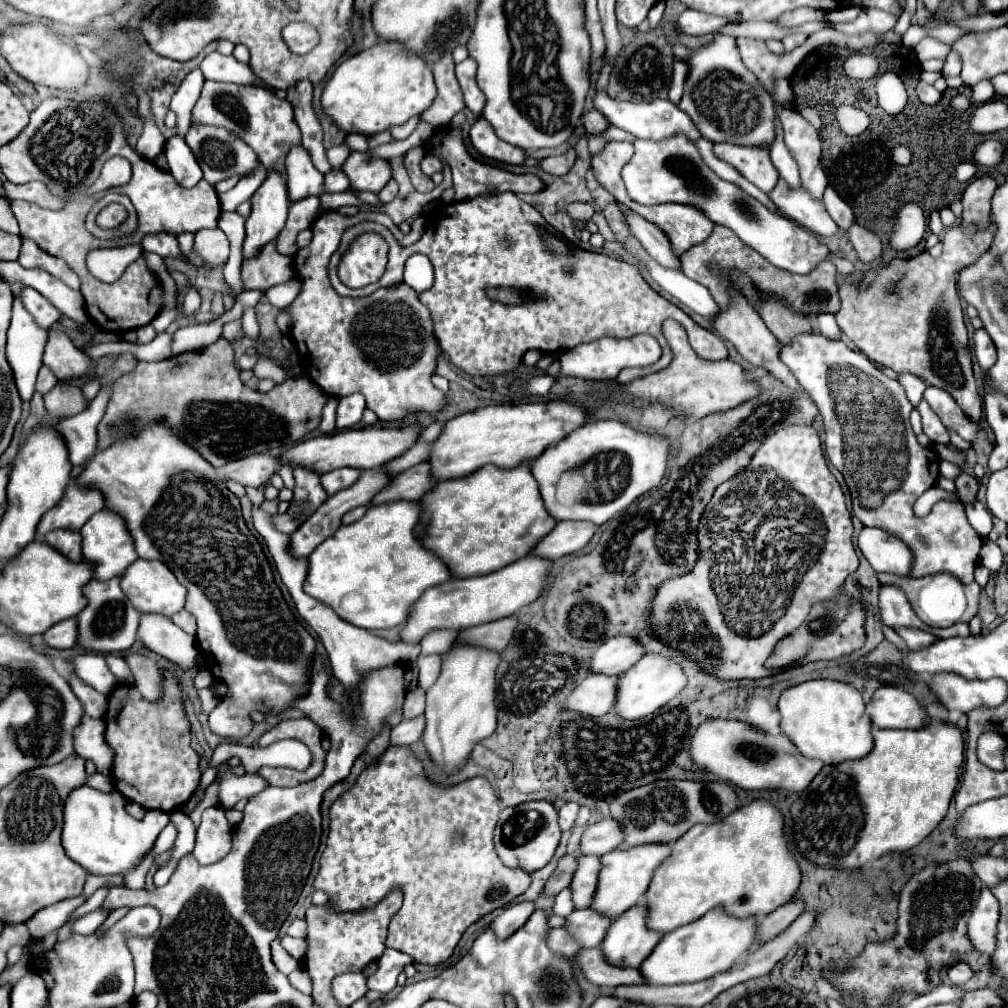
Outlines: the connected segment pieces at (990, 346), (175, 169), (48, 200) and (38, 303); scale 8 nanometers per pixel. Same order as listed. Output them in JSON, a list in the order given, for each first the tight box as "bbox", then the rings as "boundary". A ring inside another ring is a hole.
[{"bbox":[973,328,997,370],"boundary":[[[979,328],[973,336],[973,350],[975,350],[975,356],[977,356],[977,362],[979,366],[985,370],[989,370],[995,362],[997,362],[997,350],[995,350],[995,344],[993,340],[989,338],[989,334],[985,332],[985,328]]]},{"bbox":[165,136,203,188],"boundary":[[[179,136],[169,138],[165,144],[165,156],[169,162],[169,172],[183,188],[191,188],[203,178],[197,159],[193,156],[193,152],[185,146],[183,138]]]},{"bbox":[3,178,53,208],"boundary":[[[3,178],[3,188],[9,200],[27,200],[43,208],[53,208],[53,194],[47,190],[47,186],[43,186],[43,182],[33,182],[33,186],[15,186]]]},{"bbox":[23,288,63,328],"boundary":[[[25,288],[23,290],[23,306],[27,308],[27,312],[35,318],[35,322],[39,324],[39,326],[43,326],[43,328],[51,328],[51,326],[55,326],[61,318],[63,318],[63,314],[55,308],[55,306],[51,306],[37,290],[33,290],[33,288]]]}]

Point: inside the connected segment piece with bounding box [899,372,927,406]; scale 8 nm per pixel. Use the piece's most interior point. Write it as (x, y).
(913, 386)

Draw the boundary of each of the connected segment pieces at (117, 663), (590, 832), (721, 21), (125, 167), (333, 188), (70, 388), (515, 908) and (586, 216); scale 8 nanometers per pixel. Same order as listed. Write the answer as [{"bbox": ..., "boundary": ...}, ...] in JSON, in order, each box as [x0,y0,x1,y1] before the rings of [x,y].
[{"bbox":[105,654,135,684],"boundary":[[[107,654],[105,660],[121,684],[133,684],[135,682],[135,678],[131,678],[131,670],[127,666],[127,660],[121,654]]]},{"bbox":[581,818,623,856],"boundary":[[[603,818],[591,826],[587,826],[587,830],[581,836],[581,854],[597,854],[603,856],[611,850],[615,850],[623,840],[623,830],[619,826],[619,822],[615,822],[613,818]]]},{"bbox":[677,8,731,36],"boundary":[[[687,8],[679,20],[677,20],[677,28],[683,34],[691,34],[691,36],[705,36],[705,34],[717,34],[719,28],[727,26],[731,20],[729,18],[719,18],[719,16],[711,16],[711,14],[703,14],[699,10],[691,10]]]},{"bbox":[93,156,131,194],"boundary":[[[119,156],[109,158],[103,164],[101,176],[93,182],[93,194],[115,188],[115,186],[123,186],[129,182],[129,178],[131,178],[131,164]]]},{"bbox":[323,170,349,194],"boundary":[[[331,170],[325,174],[325,182],[323,182],[325,192],[333,194],[333,192],[343,192],[349,188],[349,180],[341,170]]]},{"bbox":[43,382,87,418],"boundary":[[[59,382],[47,394],[43,394],[45,408],[51,418],[67,418],[85,410],[87,400],[73,382]]]},{"bbox":[489,902,533,940],"boundary":[[[531,902],[509,904],[507,908],[503,908],[503,912],[499,912],[499,916],[493,918],[489,928],[493,930],[493,934],[499,940],[503,940],[503,938],[511,936],[515,930],[519,930],[531,914],[533,914],[533,904]]]},{"bbox":[567,204,595,222],"boundary":[[[569,204],[569,206],[567,206],[567,214],[569,214],[573,220],[577,220],[577,222],[587,222],[587,220],[591,220],[593,212],[595,212],[595,208],[593,208],[591,204]]]}]

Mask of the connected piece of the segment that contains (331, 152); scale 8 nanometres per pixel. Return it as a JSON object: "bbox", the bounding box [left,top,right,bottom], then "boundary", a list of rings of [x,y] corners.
{"bbox":[327,144,351,168],"boundary":[[[339,144],[339,146],[333,146],[327,150],[327,156],[329,156],[329,162],[335,166],[335,168],[341,168],[345,158],[351,154],[351,148],[347,144]]]}

